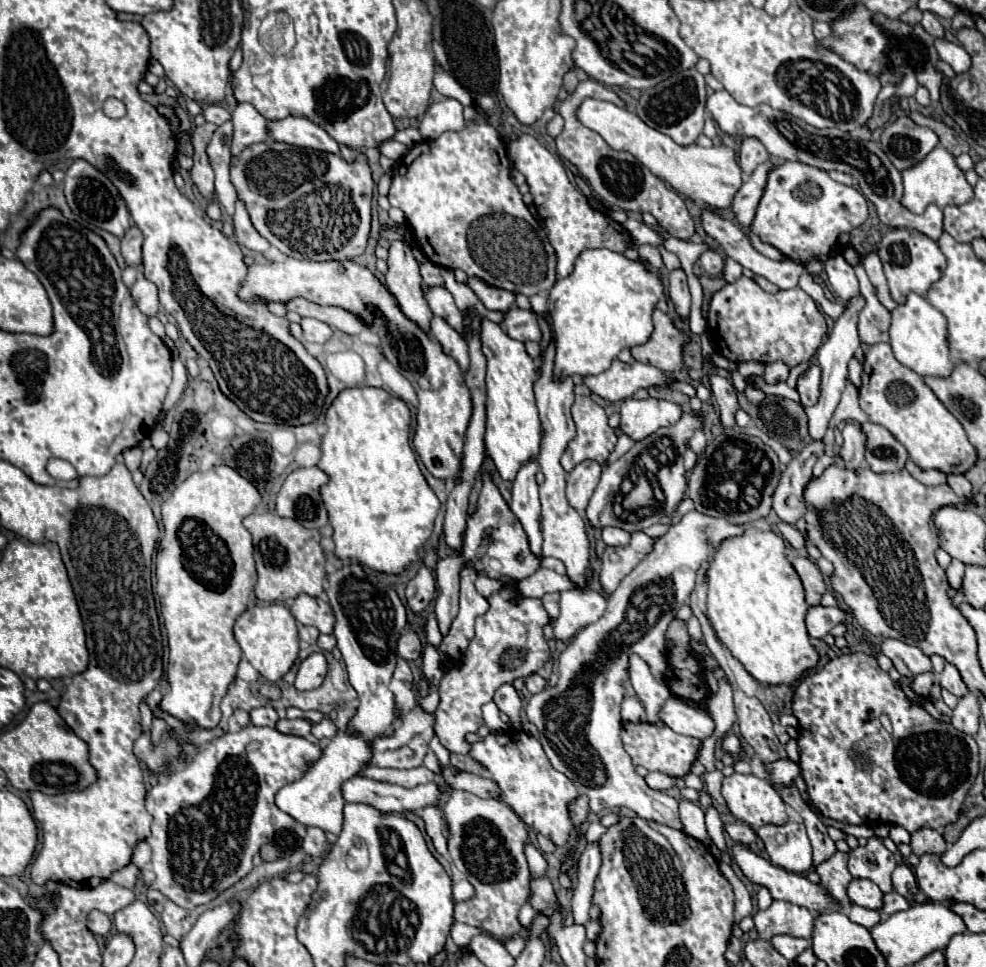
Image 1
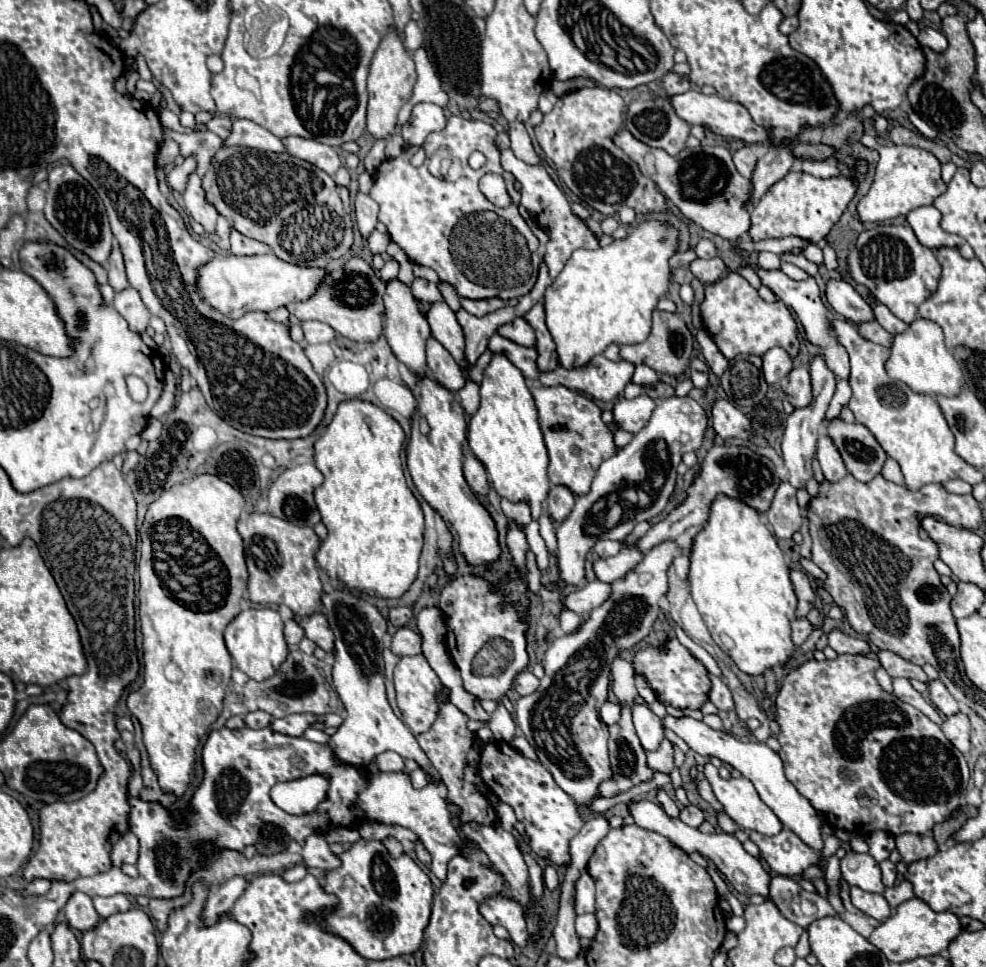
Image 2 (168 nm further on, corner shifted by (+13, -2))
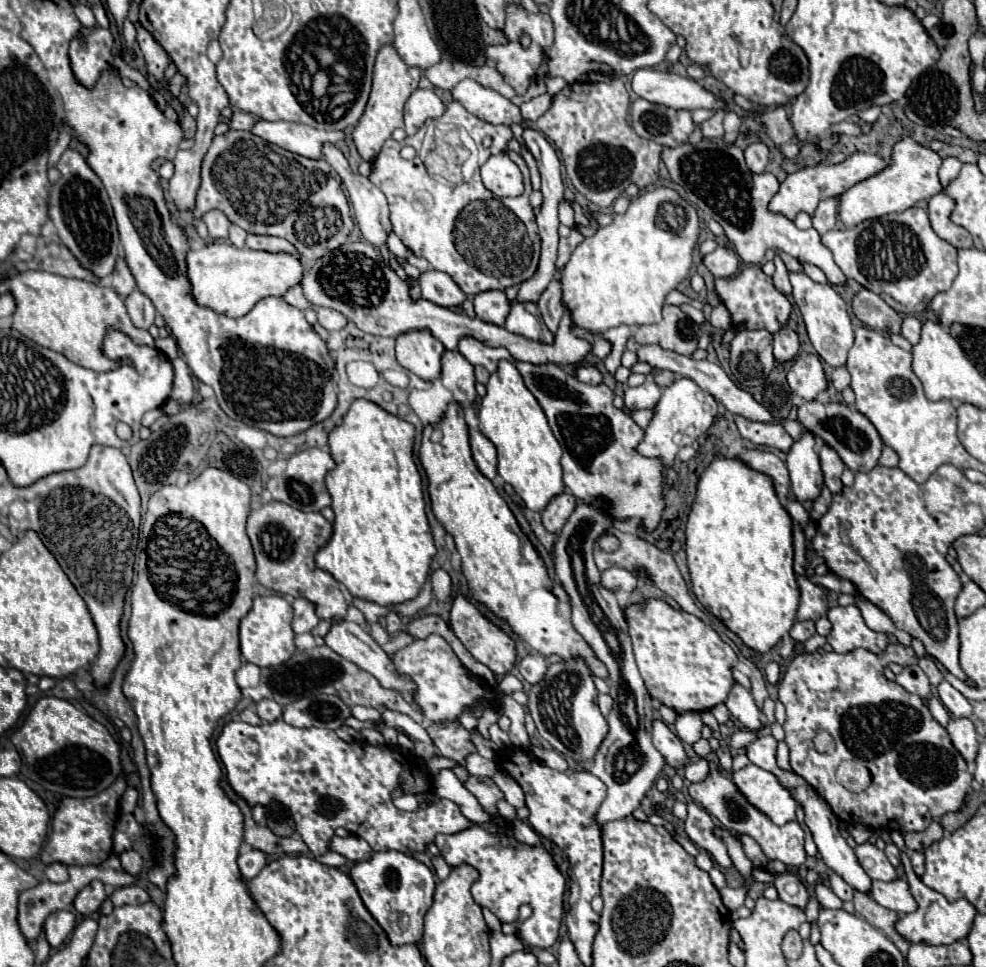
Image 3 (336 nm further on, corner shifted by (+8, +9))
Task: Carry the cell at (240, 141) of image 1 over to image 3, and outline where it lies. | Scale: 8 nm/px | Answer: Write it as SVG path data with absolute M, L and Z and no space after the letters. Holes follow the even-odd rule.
M269 120L255 122L251 132L271 144L277 144L295 154L303 154L307 158L321 158L321 144L325 140L337 142L345 138L341 132L325 132L295 122L269 122Z

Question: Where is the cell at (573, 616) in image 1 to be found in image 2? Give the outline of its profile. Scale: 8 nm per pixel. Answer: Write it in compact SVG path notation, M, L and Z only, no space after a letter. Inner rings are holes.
M592 581L584 589L568 595L564 599L564 605L576 613L590 613L592 609L602 605L602 601L606 601L606 597L610 597L610 583Z

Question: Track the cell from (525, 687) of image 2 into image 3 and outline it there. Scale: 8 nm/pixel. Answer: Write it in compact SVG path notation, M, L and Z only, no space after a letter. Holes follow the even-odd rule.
M527 654L521 662L519 662L519 672L521 676L529 682L529 684L537 684L545 672L547 672L547 664L545 658L541 654Z

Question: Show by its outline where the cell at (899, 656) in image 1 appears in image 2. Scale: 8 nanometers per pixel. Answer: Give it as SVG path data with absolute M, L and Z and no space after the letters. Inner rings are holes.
M880 651L880 653L878 653L878 659L880 659L882 667L888 671L888 675L890 675L890 677L918 679L918 681L922 681L922 683L926 683L926 685L928 685L928 681L930 681L930 679L926 677L926 673L922 671L922 667L918 667L918 665L914 665L914 663L906 661L906 659L902 659L902 657L900 657L900 655L896 655L896 653Z

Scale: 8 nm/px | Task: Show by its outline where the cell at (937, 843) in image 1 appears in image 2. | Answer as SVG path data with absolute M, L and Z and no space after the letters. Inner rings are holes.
M904 833L896 837L896 849L902 855L904 863L914 863L926 857L932 857L936 853L936 841L932 837L926 835L912 835L912 833Z

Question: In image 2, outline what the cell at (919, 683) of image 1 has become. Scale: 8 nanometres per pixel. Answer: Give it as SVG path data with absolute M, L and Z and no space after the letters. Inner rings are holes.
M894 679L894 695L896 695L898 699L902 699L904 703L910 703L910 705L916 707L918 711L922 711L922 713L924 713L926 717L930 717L934 723L942 725L942 717L938 715L938 711L924 701L924 697L910 685L908 679Z

